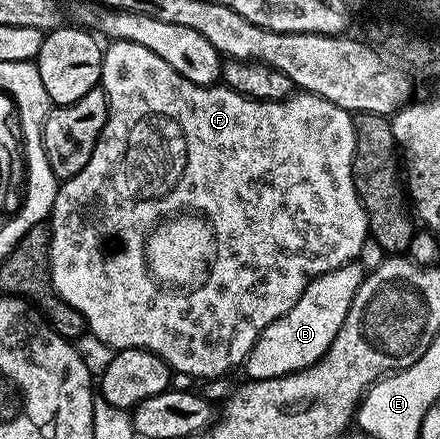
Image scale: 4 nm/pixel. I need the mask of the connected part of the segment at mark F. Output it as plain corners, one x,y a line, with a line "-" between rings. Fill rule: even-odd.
111,41
104,48
101,88
107,96
109,111
105,127
97,139
97,147
93,147
89,163
85,163
77,175
60,184
51,208
49,284
54,296
78,311
85,319
87,333
101,339
114,351
147,349
157,354
176,374
223,377
230,369
238,365
240,368
246,362
261,331
265,331
273,319
281,319
281,315
301,299
301,291
305,291
317,275
325,275
325,271
333,271
356,260
361,243
369,240
366,212
354,189
352,114
329,103
329,99
302,91
292,92
290,97
281,101
258,101
222,83
198,85
173,71
173,67
169,67
161,55
153,55
149,47
128,41
-
99,217
123,217
123,221
115,221
115,229
107,225
107,229
103,229
103,237
99,237
99,229
95,229
95,237
91,237
91,221
99,221
-
91,257
95,257
95,277
91,277

